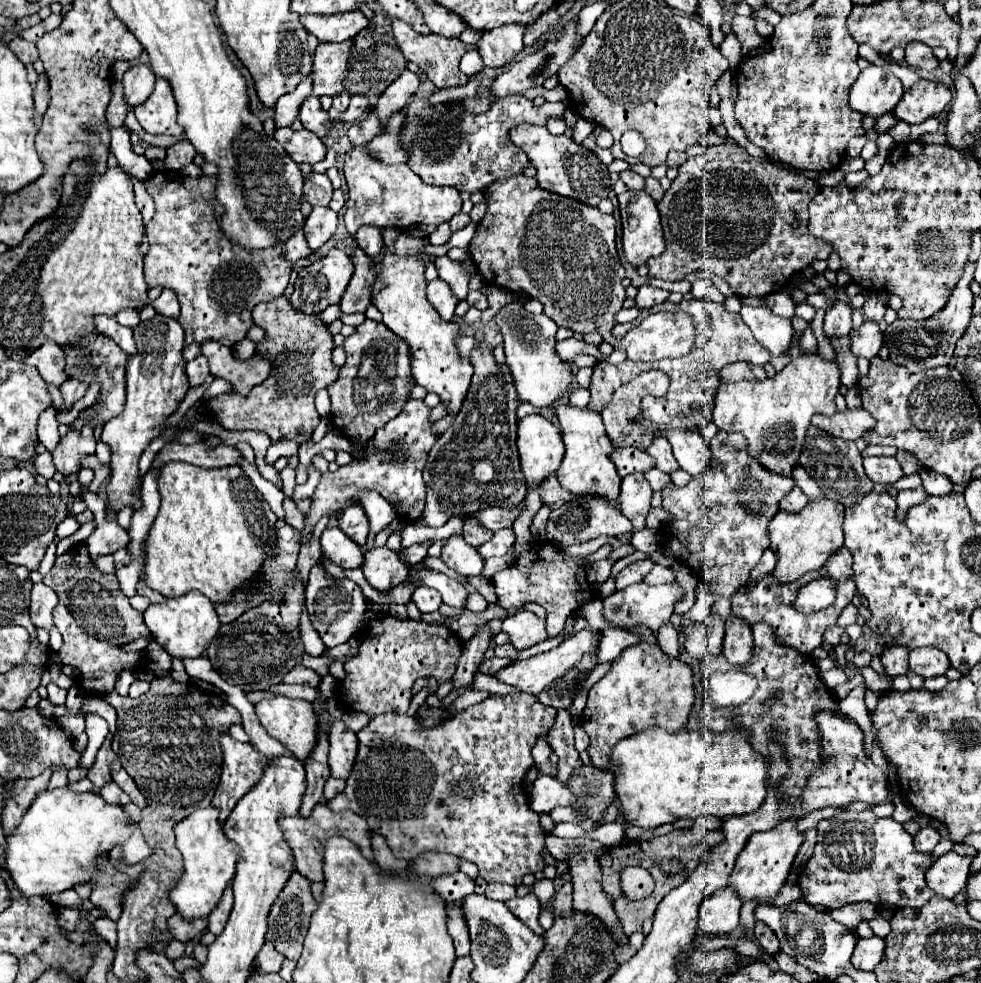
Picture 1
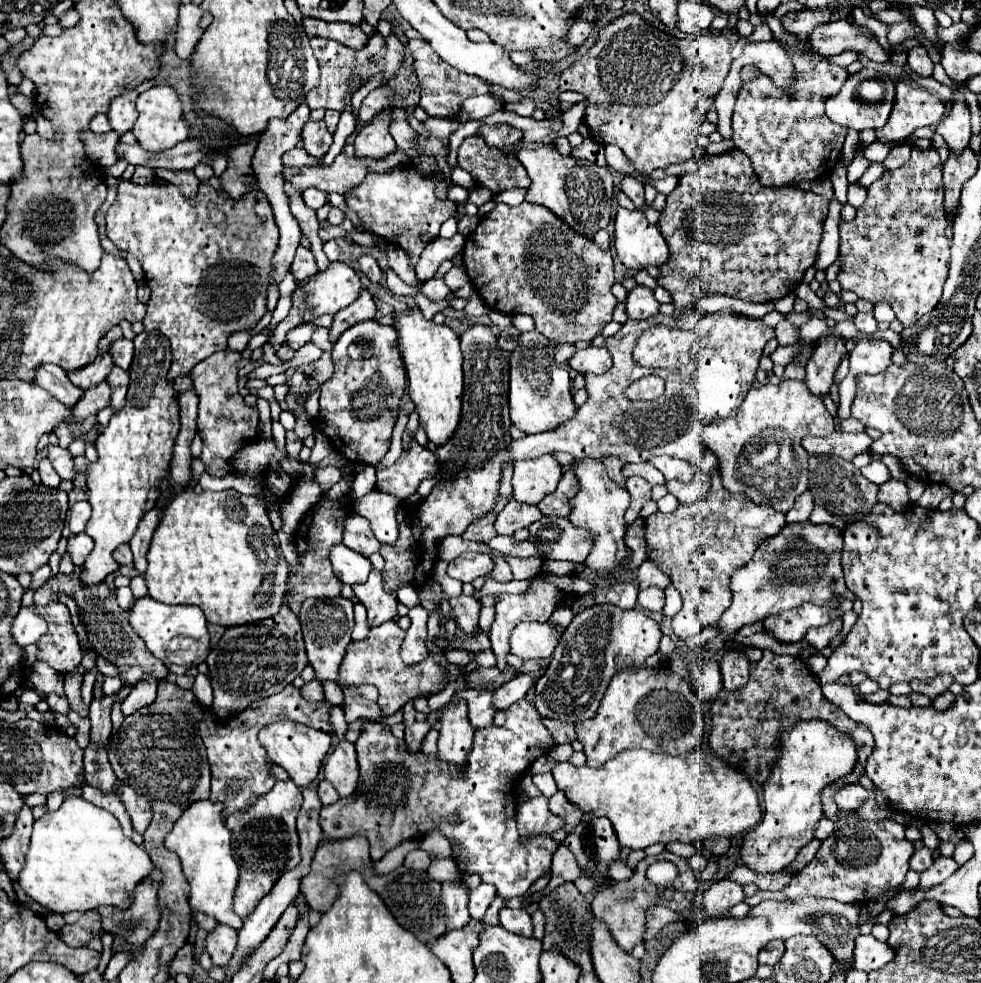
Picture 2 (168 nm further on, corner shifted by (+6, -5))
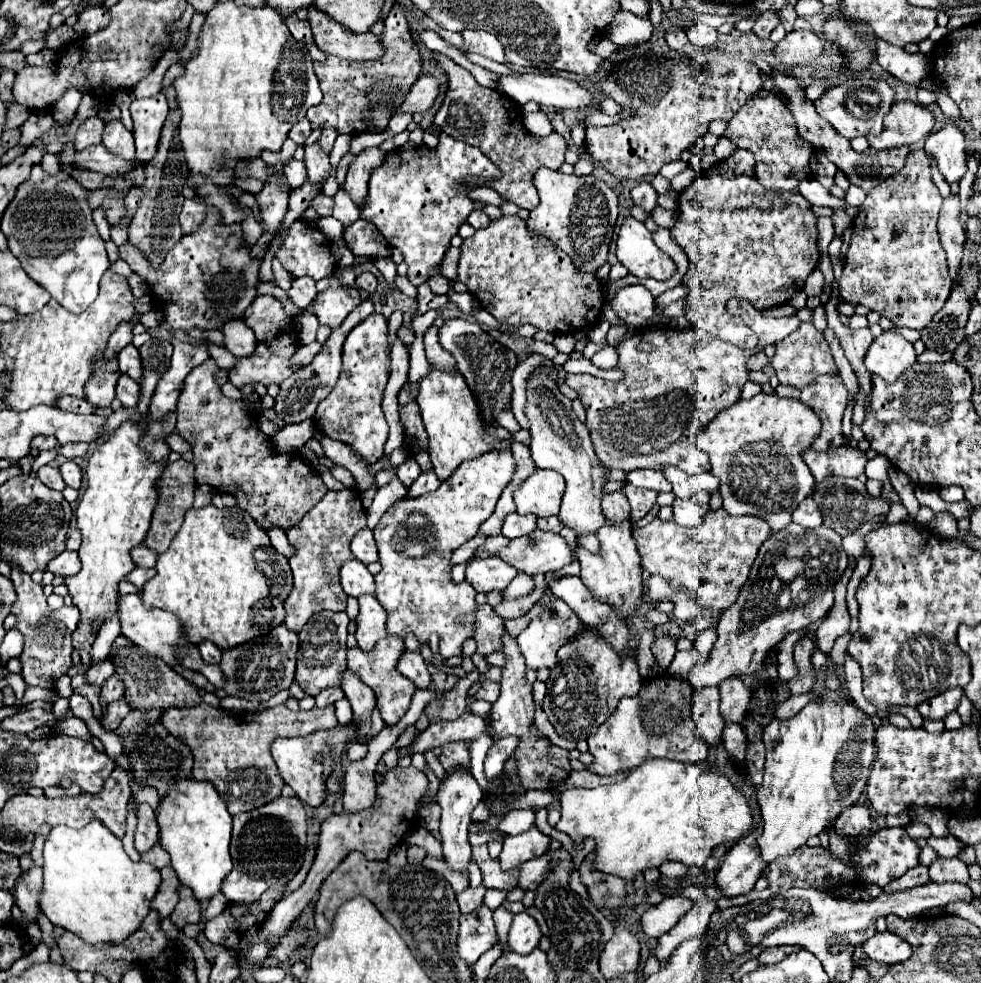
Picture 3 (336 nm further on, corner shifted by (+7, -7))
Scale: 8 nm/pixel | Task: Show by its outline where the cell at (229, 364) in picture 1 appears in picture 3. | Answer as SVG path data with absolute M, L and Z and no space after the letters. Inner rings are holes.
M207 359L195 367L187 379L177 405L177 431L193 447L195 479L207 483L217 491L237 497L237 505L255 515L263 529L289 529L327 493L319 475L295 453L273 453L269 437L255 427L243 399L229 399L221 393L217 383L219 365Z

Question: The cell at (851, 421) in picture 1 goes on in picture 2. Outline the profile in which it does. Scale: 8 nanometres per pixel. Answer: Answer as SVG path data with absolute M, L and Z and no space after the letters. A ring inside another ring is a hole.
M838 433L828 437L804 437L802 447L808 455L836 455L852 461L860 453L868 453L872 439L866 433Z

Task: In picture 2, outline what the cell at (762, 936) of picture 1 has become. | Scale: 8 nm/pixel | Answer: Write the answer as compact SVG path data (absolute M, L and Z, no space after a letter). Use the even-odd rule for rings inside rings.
M772 941L772 943L768 943L762 951L760 951L760 955L758 955L758 961L762 963L762 965L776 965L778 961L780 961L780 957L782 957L782 953L784 953L784 941Z

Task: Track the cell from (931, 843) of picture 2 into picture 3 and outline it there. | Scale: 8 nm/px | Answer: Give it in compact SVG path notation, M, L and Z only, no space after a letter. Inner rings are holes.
M947 835L947 837L929 837L927 839L927 845L931 845L935 851L937 851L937 855L941 855L941 857L955 857L955 855L959 855L959 841L955 839L955 837L951 837L951 835Z

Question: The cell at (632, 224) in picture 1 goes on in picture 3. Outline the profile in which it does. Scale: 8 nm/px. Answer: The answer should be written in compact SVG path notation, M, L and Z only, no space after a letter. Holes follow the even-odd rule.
M631 215L619 229L617 259L639 279L669 279L675 273L673 259L653 243L651 231Z

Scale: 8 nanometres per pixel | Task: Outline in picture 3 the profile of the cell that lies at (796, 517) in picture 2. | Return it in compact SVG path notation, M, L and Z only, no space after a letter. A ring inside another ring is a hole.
M811 497L801 501L799 507L793 511L793 523L801 525L801 527L819 527L823 523L821 511Z

